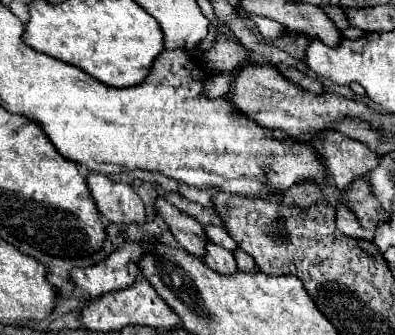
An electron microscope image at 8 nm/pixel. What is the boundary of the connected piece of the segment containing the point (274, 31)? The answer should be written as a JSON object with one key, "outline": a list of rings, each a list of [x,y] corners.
{"outline":[[[249,16],[250,20],[256,22],[258,32],[266,38],[266,40],[278,40],[284,34],[284,26],[278,28],[278,22],[272,22],[270,18],[262,18],[262,16]]]}

